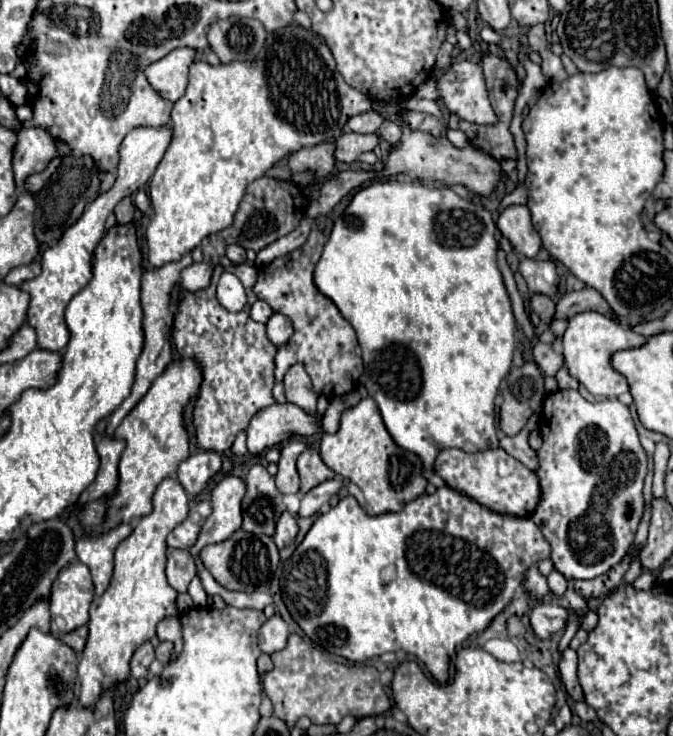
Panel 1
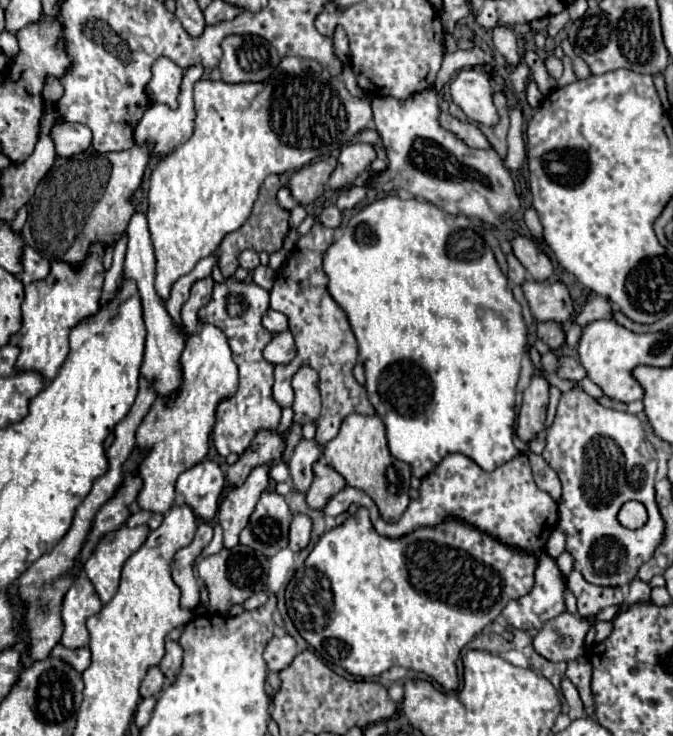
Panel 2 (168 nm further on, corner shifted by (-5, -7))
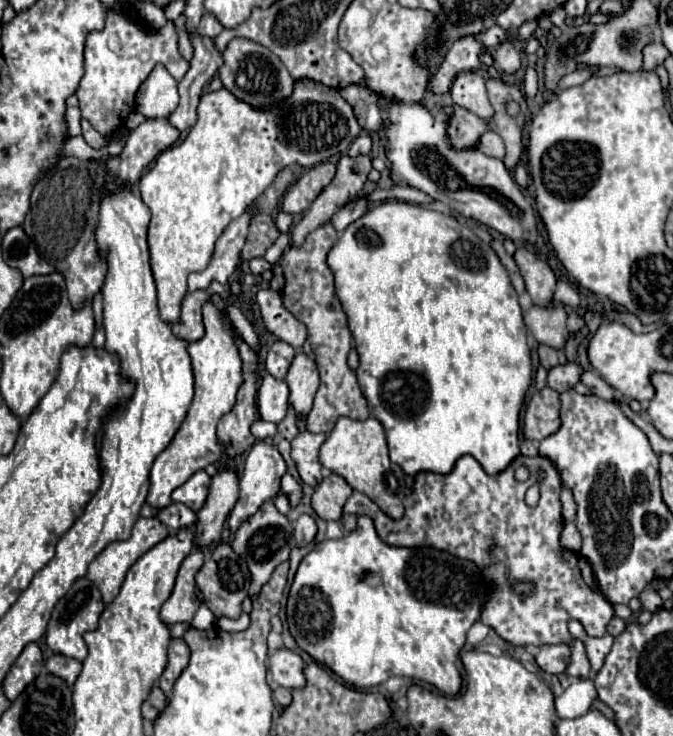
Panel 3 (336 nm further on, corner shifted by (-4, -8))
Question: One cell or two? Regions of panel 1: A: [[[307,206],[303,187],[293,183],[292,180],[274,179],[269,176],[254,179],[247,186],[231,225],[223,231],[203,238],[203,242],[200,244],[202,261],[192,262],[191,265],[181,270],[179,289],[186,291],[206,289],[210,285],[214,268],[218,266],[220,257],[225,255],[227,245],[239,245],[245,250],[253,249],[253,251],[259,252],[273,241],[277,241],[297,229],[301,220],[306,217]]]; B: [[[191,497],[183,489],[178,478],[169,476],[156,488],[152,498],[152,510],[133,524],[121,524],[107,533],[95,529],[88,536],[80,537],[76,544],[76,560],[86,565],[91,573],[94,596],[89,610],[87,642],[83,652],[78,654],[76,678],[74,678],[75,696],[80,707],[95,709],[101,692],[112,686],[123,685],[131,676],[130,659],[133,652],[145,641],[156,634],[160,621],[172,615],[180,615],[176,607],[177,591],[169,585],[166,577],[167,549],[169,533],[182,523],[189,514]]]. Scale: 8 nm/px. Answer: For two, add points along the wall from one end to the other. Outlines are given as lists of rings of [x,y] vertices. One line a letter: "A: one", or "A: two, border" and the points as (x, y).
A: one
B: two, border (133, 524), (129, 534), (114, 549), (113, 570), (108, 586), (101, 594), (95, 597)

